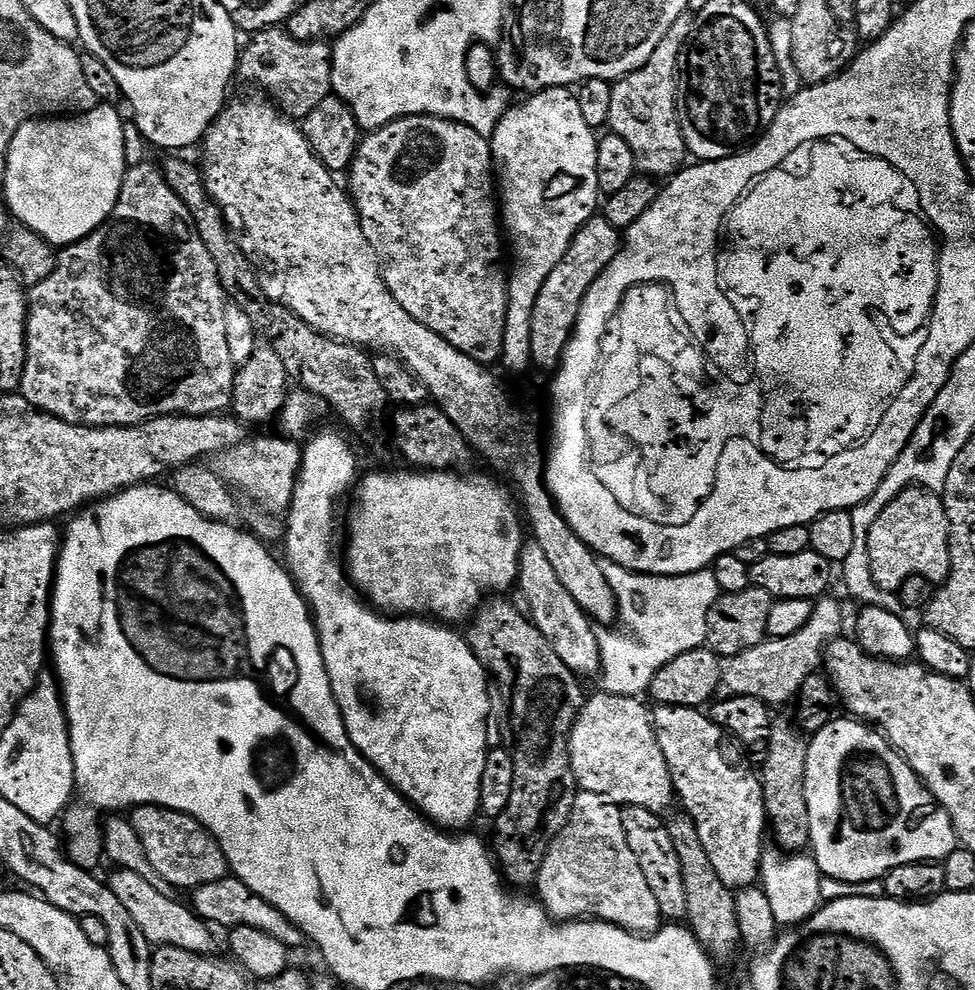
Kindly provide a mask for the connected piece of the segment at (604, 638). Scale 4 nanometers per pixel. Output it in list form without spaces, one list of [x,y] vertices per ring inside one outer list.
[[[601,559],[602,574],[616,595],[618,620],[632,631],[632,636],[616,630],[599,633],[603,691],[615,696],[643,697],[652,687],[654,674],[666,662],[695,648],[705,647],[708,619],[716,599],[721,596],[718,578],[711,570],[685,576],[643,576]]]

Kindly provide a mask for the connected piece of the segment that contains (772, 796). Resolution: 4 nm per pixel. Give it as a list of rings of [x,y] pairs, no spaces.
[[[773,723],[768,755],[762,760],[764,772],[762,768],[759,773],[760,783],[764,786],[764,805],[768,811],[770,832],[771,835],[776,835],[775,847],[788,854],[807,853],[812,842],[810,806],[806,806],[806,758],[809,741],[797,732],[788,724]]]

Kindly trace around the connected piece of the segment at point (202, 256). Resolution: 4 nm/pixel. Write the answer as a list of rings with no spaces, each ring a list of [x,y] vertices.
[[[145,162],[129,167],[122,178],[118,202],[104,225],[94,229],[85,240],[67,245],[57,255],[54,274],[50,274],[46,282],[31,285],[28,292],[28,353],[19,395],[46,414],[87,428],[129,428],[131,424],[144,424],[159,416],[214,416],[227,413],[232,407],[238,367],[230,358],[230,345],[226,342],[228,306],[214,258],[210,258],[210,250],[206,250],[192,217],[188,215],[186,202],[170,190],[163,171],[157,165],[155,168],[151,162]]]

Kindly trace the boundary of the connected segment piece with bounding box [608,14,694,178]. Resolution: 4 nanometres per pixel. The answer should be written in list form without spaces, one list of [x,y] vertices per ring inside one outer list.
[[[684,15],[670,26],[666,38],[658,42],[658,50],[650,54],[650,62],[629,76],[612,84],[612,105],[608,128],[611,135],[623,138],[634,150],[636,167],[643,175],[653,178],[671,178],[685,167],[690,153],[680,125],[680,98],[682,95],[682,57],[691,41],[694,20]]]

